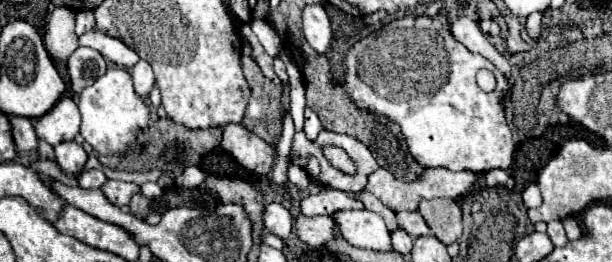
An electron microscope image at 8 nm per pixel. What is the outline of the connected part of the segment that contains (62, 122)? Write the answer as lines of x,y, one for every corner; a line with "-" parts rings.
62,97
48,113
36,123
36,135
50,145
72,141
80,129
80,111
74,99

